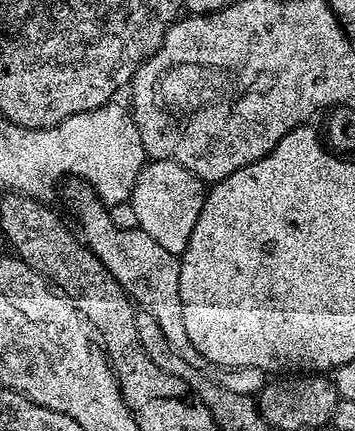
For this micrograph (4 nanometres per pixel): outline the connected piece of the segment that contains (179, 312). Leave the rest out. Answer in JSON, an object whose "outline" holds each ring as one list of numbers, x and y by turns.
{"outline":[[137,226,130,227,118,227,114,232,114,239,106,239,102,231,94,235,94,227,80,227,80,233,89,250,116,277,131,300,158,321,169,345,179,355,188,357,193,347,185,332,183,306,180,305,179,258,153,240,151,234,145,233]]}

